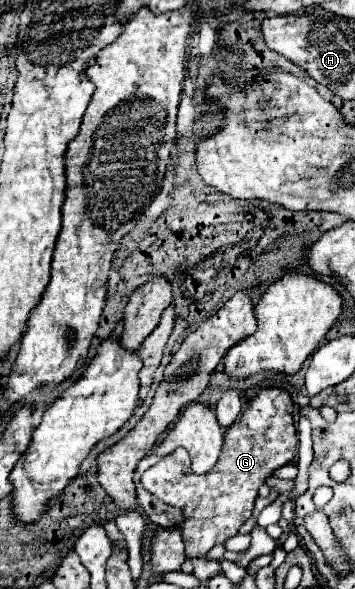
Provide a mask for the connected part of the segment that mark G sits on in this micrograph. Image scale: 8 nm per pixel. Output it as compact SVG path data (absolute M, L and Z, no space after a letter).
M261 388L251 400L247 410L235 420L235 424L231 424L231 428L225 430L225 446L221 452L219 462L215 464L215 468L207 474L193 474L189 468L189 452L185 448L177 448L175 452L167 454L167 458L159 460L155 466L147 468L141 474L141 484L145 490L149 490L155 498L177 506L185 512L185 520L179 526L181 534L183 534L183 542L185 542L185 552L189 558L195 556L205 556L205 552L209 552L213 546L217 546L219 542L225 542L225 532L237 532L241 525L247 521L251 514L252 508L257 499L259 488L265 484L265 478L271 476L277 468L287 466L295 460L297 456L297 430L293 424L293 402L287 390L283 388Z

